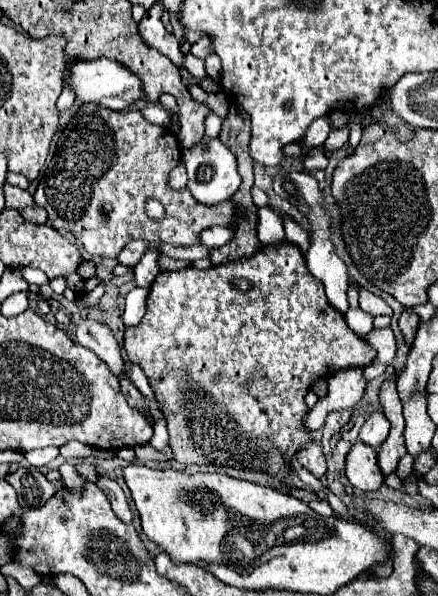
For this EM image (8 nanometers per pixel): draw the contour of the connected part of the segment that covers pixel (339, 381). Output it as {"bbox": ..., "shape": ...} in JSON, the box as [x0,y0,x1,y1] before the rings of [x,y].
{"bbox":[308,368,366,430],"shape":[[[344,368],[328,376],[328,392],[316,402],[308,414],[308,430],[320,430],[324,420],[334,410],[352,408],[366,392],[366,380],[362,368]]]}

